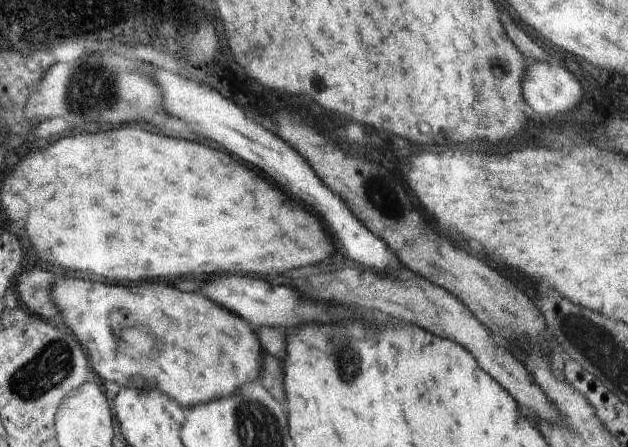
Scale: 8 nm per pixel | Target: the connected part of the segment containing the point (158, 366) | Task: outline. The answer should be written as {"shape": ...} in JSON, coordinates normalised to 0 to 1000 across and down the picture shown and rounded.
{"shape":[[[64,600],[37,609],[25,638],[32,682],[46,689],[56,705],[67,707],[75,720],[94,716],[108,729],[129,765],[142,810],[146,810],[148,834],[153,828],[162,846],[185,850],[191,866],[223,859],[220,846],[213,850],[213,859],[204,855],[202,861],[201,828],[204,814],[223,814],[226,792],[232,814],[232,823],[226,819],[223,828],[226,855],[232,850],[240,870],[266,881],[293,915],[344,890],[357,890],[363,881],[371,884],[387,859],[411,850],[416,837],[417,774],[401,729],[374,698],[328,667],[317,651],[283,653],[252,631],[229,631],[220,640],[150,635],[131,622],[86,617]]]}

